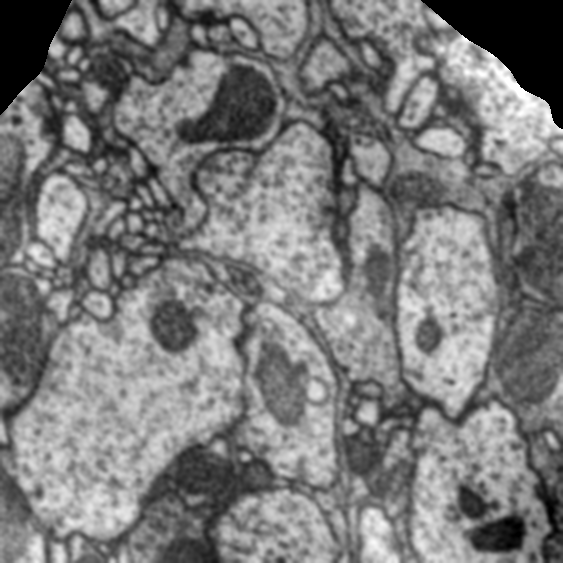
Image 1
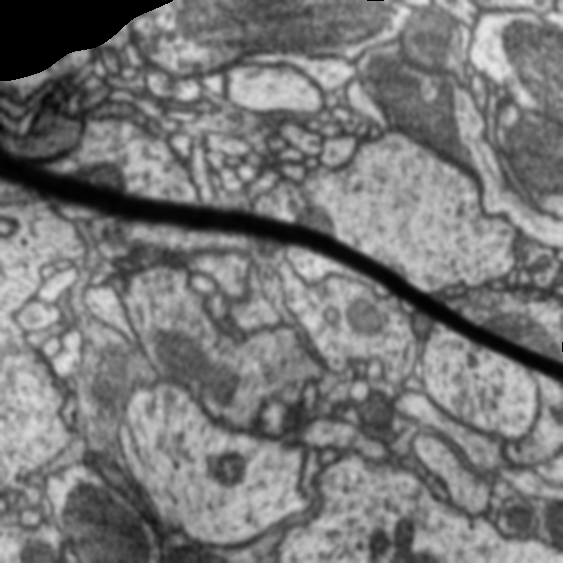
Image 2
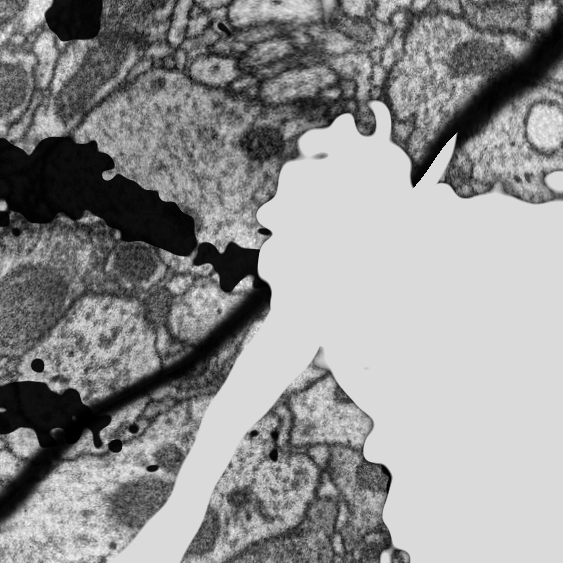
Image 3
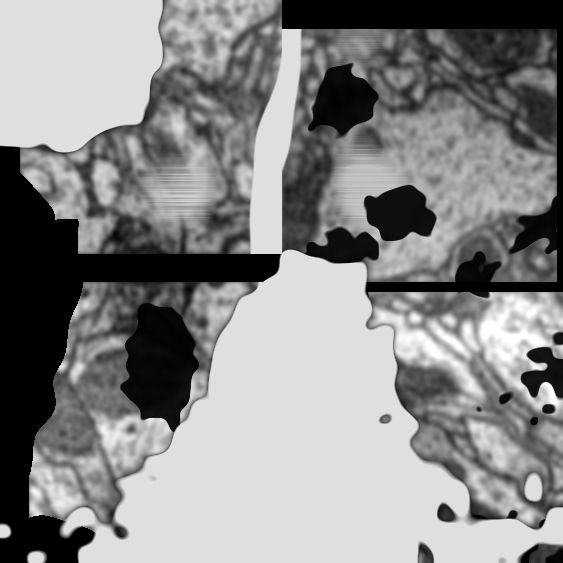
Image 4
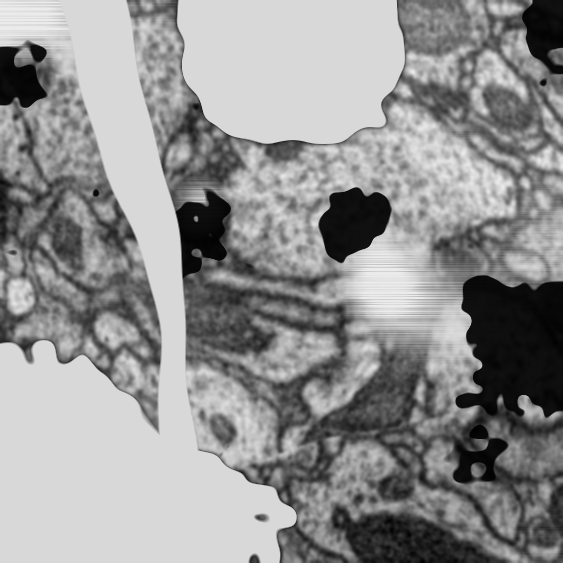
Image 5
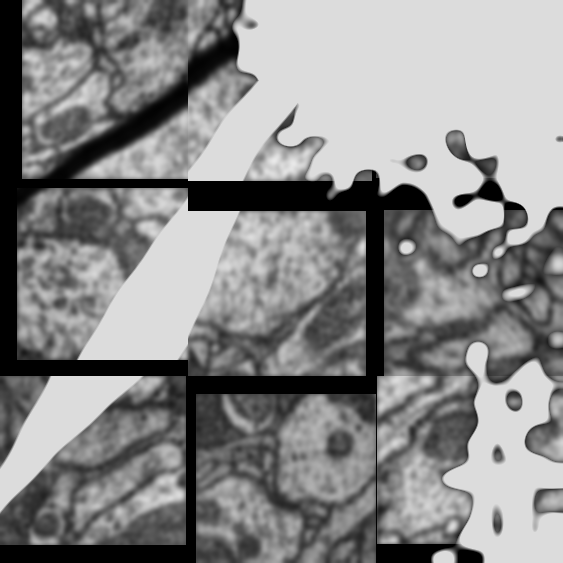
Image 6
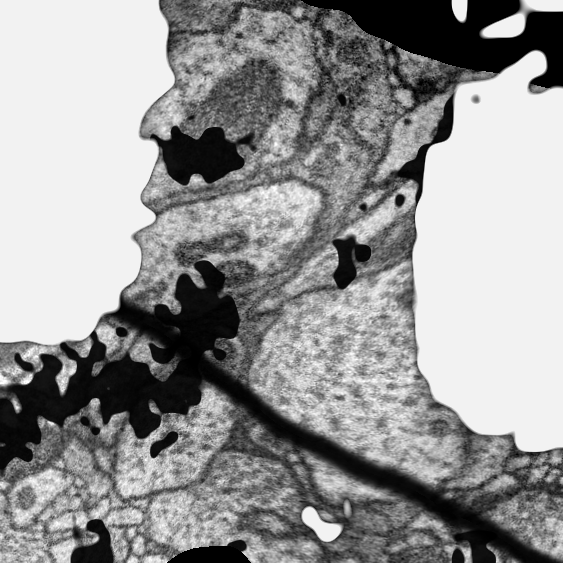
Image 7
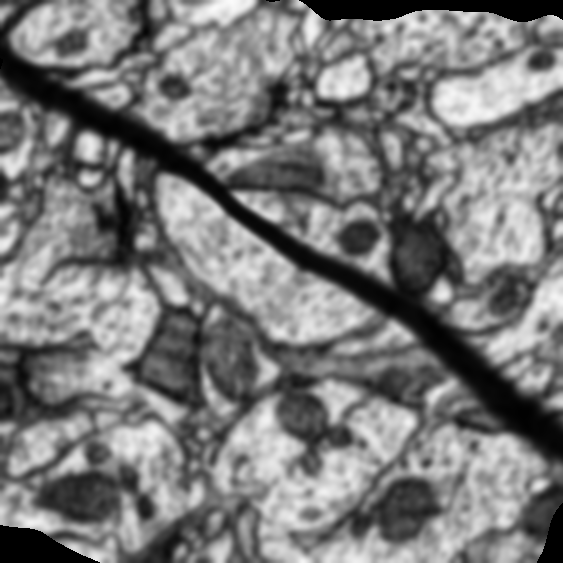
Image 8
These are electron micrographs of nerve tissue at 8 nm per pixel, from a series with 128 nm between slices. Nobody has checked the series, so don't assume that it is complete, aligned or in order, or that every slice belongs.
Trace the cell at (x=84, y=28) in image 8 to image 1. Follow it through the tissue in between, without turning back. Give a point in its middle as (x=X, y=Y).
(x=11, y=552)

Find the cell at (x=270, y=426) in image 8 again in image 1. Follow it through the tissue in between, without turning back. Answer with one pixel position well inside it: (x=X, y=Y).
(x=449, y=301)

